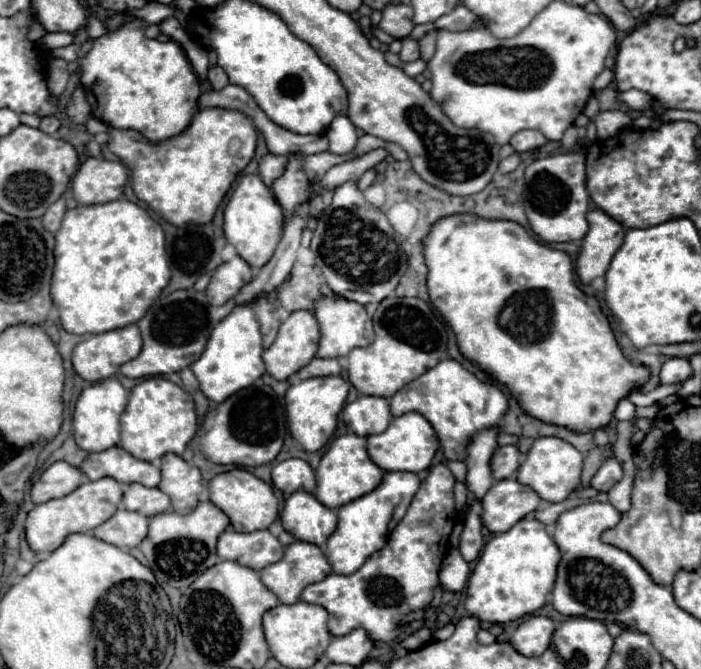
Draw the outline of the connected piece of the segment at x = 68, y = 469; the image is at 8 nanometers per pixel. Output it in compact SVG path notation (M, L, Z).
M55 462L33 484L31 500L35 504L43 504L53 498L63 498L81 484L81 478L83 474L79 468L73 468L67 462Z

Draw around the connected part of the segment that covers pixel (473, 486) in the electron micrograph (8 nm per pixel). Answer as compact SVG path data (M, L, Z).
M497 428L479 432L479 436L475 436L469 444L469 456L465 460L467 464L465 484L475 494L477 500L481 500L495 482L491 476L491 456L495 448L497 448Z

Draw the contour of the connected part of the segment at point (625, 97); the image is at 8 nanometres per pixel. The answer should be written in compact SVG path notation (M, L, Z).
M639 90L621 92L619 94L619 100L625 102L633 110L649 110L653 106L653 96L647 94L647 92L639 92Z

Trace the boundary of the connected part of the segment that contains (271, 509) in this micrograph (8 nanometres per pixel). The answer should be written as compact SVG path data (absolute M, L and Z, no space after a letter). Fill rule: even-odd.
M235 468L231 472L213 476L209 482L209 494L211 494L211 502L229 516L231 526L237 532L265 530L279 514L279 502L275 498L273 487L245 468Z

